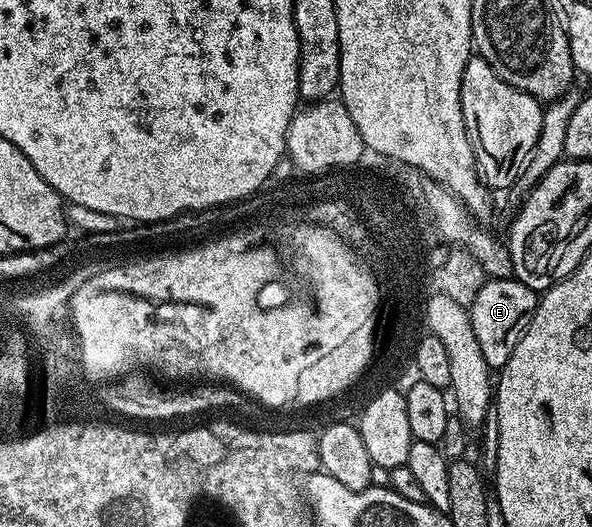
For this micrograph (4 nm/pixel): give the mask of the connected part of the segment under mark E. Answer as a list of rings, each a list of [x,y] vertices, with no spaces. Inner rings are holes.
[[[486,278],[467,310],[471,329],[475,329],[475,341],[479,341],[479,349],[483,349],[483,361],[487,361],[489,368],[500,369],[507,365],[511,353],[515,353],[515,345],[519,345],[527,325],[537,312],[538,302],[538,292],[515,278]]]

